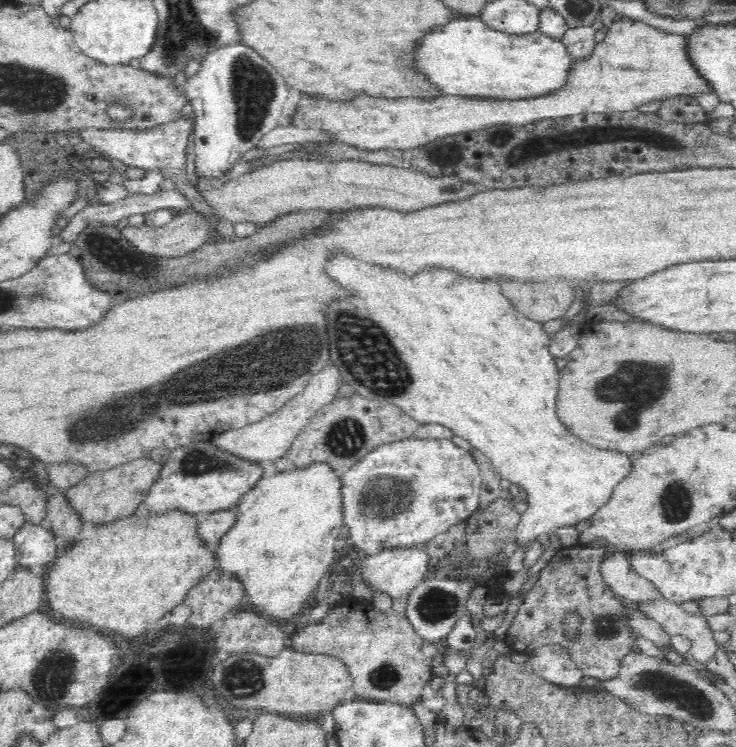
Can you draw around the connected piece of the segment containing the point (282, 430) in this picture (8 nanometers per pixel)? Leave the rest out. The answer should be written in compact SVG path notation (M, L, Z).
M326 366L322 372L312 376L312 380L308 380L308 384L300 394L290 399L276 412L266 416L264 420L260 420L256 424L248 424L248 426L238 428L238 430L228 430L228 432L220 433L220 436L216 436L212 441L219 445L219 448L227 449L228 452L242 456L246 460L276 461L278 458L285 456L290 450L294 439L308 426L311 418L320 408L336 400L341 385L342 376L340 376L338 368L336 366Z

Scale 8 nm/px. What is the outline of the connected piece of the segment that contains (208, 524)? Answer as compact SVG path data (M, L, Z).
M236 507L202 515L199 526L200 539L208 549L215 552L224 534L234 528L236 520L238 520Z

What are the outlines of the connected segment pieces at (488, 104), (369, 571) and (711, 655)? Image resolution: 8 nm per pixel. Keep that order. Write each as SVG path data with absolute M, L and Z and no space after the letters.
M628 17L616 20L608 27L605 40L598 42L588 57L574 61L569 68L569 76L560 88L546 92L545 96L528 97L521 100L498 100L477 97L418 97L418 98L370 98L366 94L356 100L324 100L303 93L297 110L289 117L289 122L300 119L314 122L316 118L322 122L322 130L332 134L332 140L340 141L361 151L392 149L411 149L434 142L436 139L459 135L470 131L481 131L496 125L524 126L528 122L542 119L559 119L564 116L578 114L601 114L608 112L629 112L655 101L686 96L694 98L699 93L709 90L708 83L697 75L685 51L685 36L667 34L660 29L644 24Z
M412 546L411 548L394 548L378 552L367 557L357 566L366 583L380 593L386 593L392 599L409 596L412 590L421 584L431 571L429 567L429 555L424 546Z
M666 598L648 604L637 604L637 610L660 623L668 634L688 638L692 646L689 654L697 662L709 664L714 661L718 644L714 640L715 632L709 627L707 617L704 615L688 613L681 605Z

